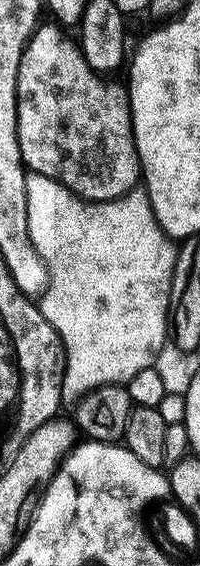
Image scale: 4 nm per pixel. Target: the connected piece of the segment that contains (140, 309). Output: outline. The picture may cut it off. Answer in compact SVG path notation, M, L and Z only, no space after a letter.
M28 173L25 174L24 180L26 181L25 207L28 217L28 237L48 271L48 286L39 296L38 306L46 317L46 321L50 321L50 325L60 334L60 339L64 342L64 379L60 382L61 400L79 401L99 387L127 384L128 379L134 377L134 373L153 366L154 360L152 358L163 349L164 339L166 343L169 338L168 298L176 264L177 244L160 228L160 222L157 221L154 209L148 200L148 192L143 189L130 190L125 195L105 203L90 203L87 199L81 199L79 195L72 194L71 191L66 190L58 181L54 181L50 177Z

